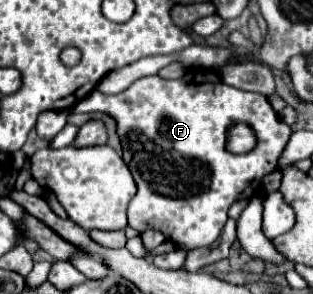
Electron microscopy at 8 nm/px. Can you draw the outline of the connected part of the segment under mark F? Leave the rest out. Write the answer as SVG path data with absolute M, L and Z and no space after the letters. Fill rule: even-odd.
M189 69L185 77L177 81L165 81L159 75L143 77L117 95L103 95L99 91L93 91L85 99L81 99L73 111L107 113L117 123L123 161L127 163L137 183L137 193L127 209L129 227L137 229L139 233L157 229L165 233L171 243L181 245L185 251L197 249L201 245L211 245L219 237L227 221L229 207L241 197L255 195L249 193L255 187L259 193L261 179L267 173L275 171L279 155L283 153L291 137L291 127L279 119L267 97L263 97L261 93L247 93L235 87L227 87L215 71L205 69ZM239 121L249 123L255 129L257 147L243 155L229 155L229 151L225 149L225 131L231 123Z

